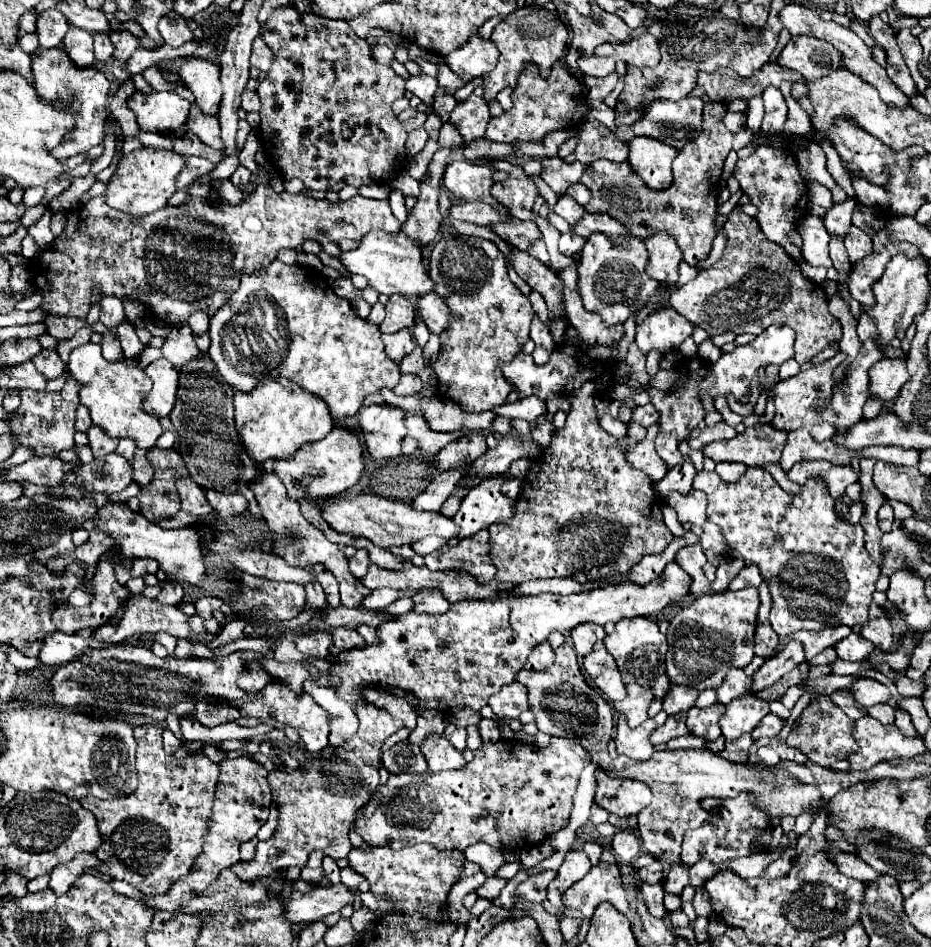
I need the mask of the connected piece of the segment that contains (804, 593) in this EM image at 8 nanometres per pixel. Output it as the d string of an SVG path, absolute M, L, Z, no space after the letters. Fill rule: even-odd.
M749 467L737 483L725 483L715 471L699 471L693 481L693 489L707 493L707 519L721 527L727 545L737 551L745 565L757 565L767 581L773 597L771 627L777 635L791 635L801 629L825 629L837 625L867 625L869 605L873 601L875 583L879 577L879 565L871 561L865 549L863 527L851 525L835 513L835 499L827 493L827 487L819 479L809 479L801 485L797 495L785 493L779 483L761 467Z

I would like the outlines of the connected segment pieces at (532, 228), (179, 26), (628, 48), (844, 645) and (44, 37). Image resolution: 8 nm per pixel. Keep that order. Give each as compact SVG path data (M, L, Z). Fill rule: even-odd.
M515 217L511 219L511 223L491 225L491 231L505 241L511 241L521 251L529 251L535 243L541 241L541 231L533 221L519 221Z
M169 11L167 15L161 17L157 31L163 37L163 41L171 47L181 47L183 43L187 43L189 39L193 39L193 31L191 27L185 25L187 21L183 21L181 15L177 15L175 11Z
M641 33L638 38L626 42L625 47L623 47L623 43L619 47L609 43L601 44L595 49L595 53L617 57L616 61L621 59L625 63L649 65L649 67L655 67L661 61L659 41L653 39L653 35L649 35L649 33Z
M853 632L835 644L837 656L851 662L867 659L873 648L873 643Z
M55 7L43 11L37 19L37 37L39 37L39 45L43 49L57 47L67 31L69 31L69 21Z

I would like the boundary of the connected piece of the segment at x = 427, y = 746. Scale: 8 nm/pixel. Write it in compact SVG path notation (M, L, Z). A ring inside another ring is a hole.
M437 733L429 735L423 741L421 751L427 759L427 765L429 765L431 773L445 771L445 769L463 769L463 765L465 765L463 753L459 753L451 745L451 741L447 741L443 735L437 735Z

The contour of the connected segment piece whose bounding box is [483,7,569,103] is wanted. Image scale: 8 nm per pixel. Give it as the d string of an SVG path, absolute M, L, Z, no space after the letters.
M525 7L525 9L517 9L515 13L511 13L491 33L491 41L495 41L495 47L499 49L499 61L491 73L483 75L485 103L495 101L497 93L505 87L515 89L517 79L523 73L527 63L537 65L539 73L547 77L547 73L551 73L553 63L563 59L565 49L567 49L567 39L569 39L569 31L565 23L559 19L557 11L547 11L543 7Z

